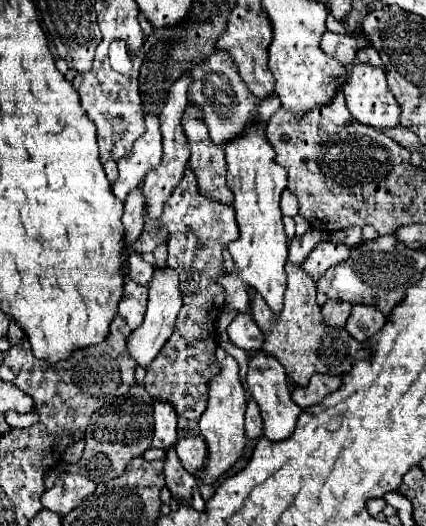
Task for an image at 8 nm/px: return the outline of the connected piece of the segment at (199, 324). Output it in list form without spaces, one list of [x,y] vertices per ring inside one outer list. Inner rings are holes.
[[[186,169],[180,185],[174,189],[172,197],[164,205],[160,223],[168,229],[168,265],[184,267],[180,269],[180,291],[182,309],[176,319],[176,331],[160,351],[160,357],[152,361],[146,369],[146,391],[160,401],[170,401],[178,415],[188,419],[198,419],[208,401],[206,383],[216,373],[218,363],[214,359],[216,349],[216,319],[224,309],[224,289],[214,281],[224,273],[222,251],[224,247],[238,239],[238,225],[230,205],[212,201],[198,189],[196,175]]]

